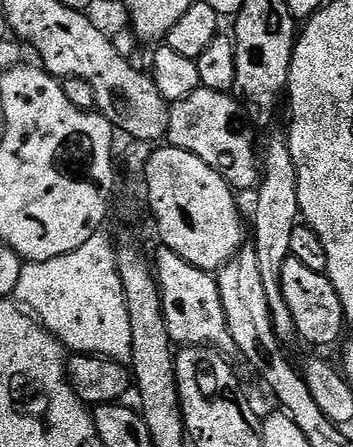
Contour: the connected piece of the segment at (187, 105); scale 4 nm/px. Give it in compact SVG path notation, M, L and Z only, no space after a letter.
M200 87L184 101L174 102L167 115L166 144L173 149L184 149L197 159L209 163L227 180L232 190L254 190L261 180L261 157L251 150L247 129L239 118L241 105L231 93L218 93Z

